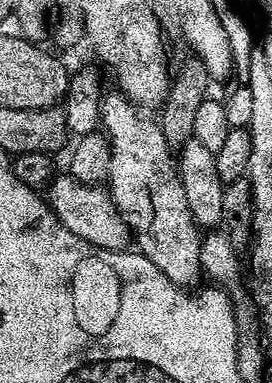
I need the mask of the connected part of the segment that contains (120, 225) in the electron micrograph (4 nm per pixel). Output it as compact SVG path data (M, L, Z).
M56 175L46 186L45 200L57 215L57 219L61 223L65 223L65 227L69 227L69 231L73 231L73 235L102 249L123 251L128 248L129 242L132 240L131 231L127 228L126 219L119 213L115 200L112 199L106 188L99 185L87 185L70 175L64 175L64 177Z

